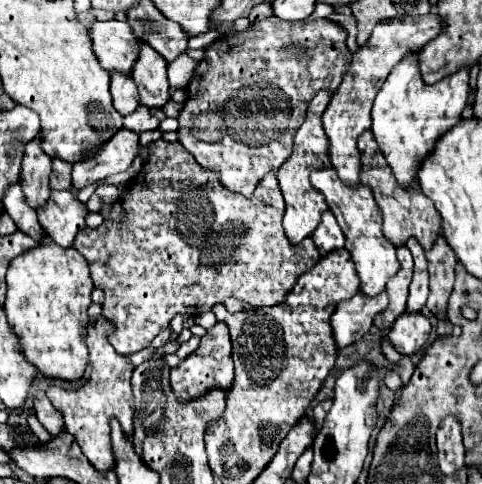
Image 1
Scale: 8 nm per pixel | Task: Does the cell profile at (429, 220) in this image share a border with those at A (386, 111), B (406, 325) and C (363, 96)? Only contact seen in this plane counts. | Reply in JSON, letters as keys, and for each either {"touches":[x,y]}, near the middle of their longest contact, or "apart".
{"A":{"touches":[388,163]},"B":"apart","C":{"touches":[360,153]}}

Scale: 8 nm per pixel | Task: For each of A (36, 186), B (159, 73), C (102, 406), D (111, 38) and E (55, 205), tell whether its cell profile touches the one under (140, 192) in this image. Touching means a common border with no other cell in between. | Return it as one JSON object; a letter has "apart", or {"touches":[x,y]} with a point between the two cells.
{"A":"apart","B":"apart","C":{"touches":[112,333]},"D":"apart","E":{"touches":[75,236]}}

